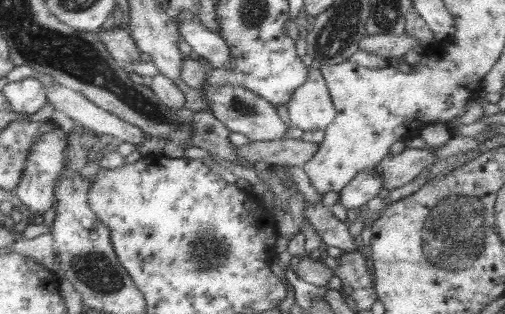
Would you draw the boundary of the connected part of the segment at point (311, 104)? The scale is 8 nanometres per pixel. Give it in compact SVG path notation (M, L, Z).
M310 67L309 78L293 94L286 106L290 124L307 132L325 130L336 117L328 85L320 69Z

